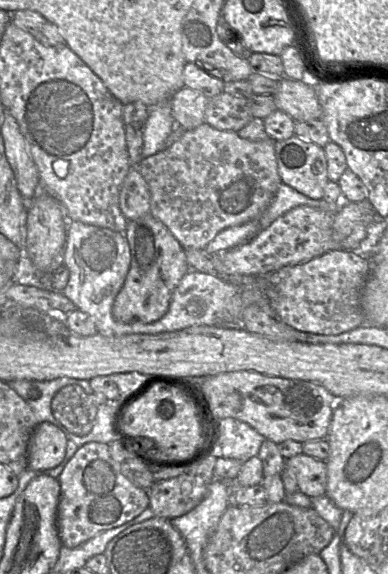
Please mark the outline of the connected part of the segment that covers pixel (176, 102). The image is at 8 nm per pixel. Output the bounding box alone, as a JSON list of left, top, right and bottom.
[171,87,207,131]

